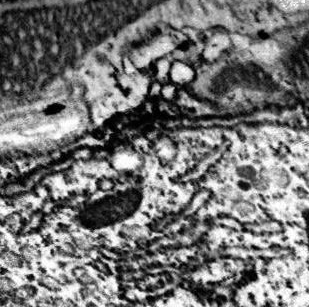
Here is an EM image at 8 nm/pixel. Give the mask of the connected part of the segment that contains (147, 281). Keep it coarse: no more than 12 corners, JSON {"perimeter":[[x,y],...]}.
{"perimeter":[[167,274],[146,275],[137,281],[141,289],[150,289],[163,284]]}

